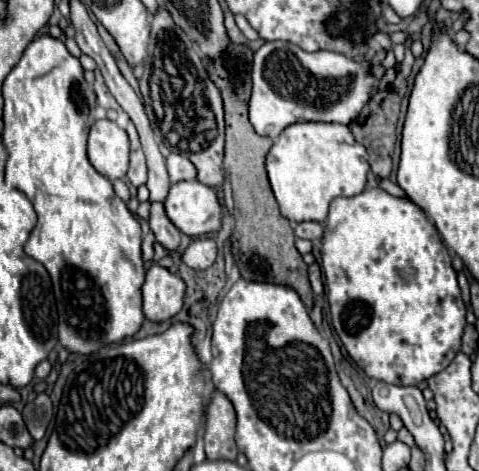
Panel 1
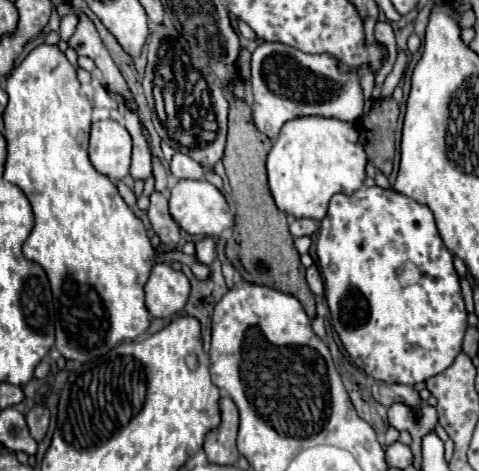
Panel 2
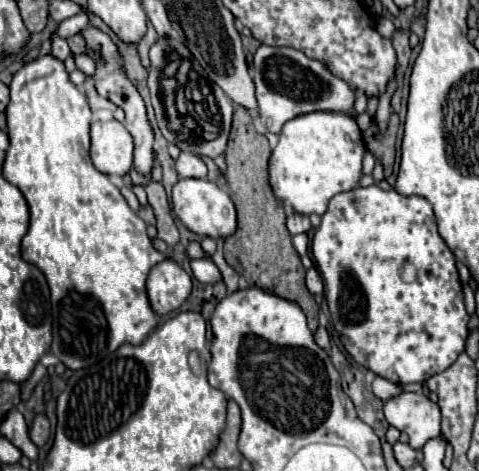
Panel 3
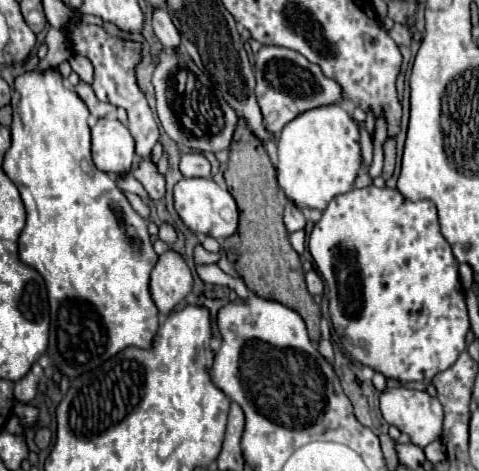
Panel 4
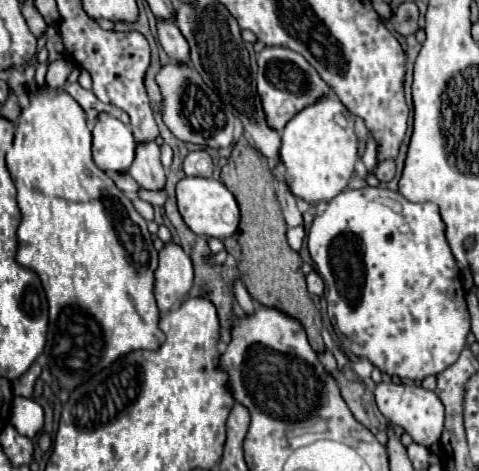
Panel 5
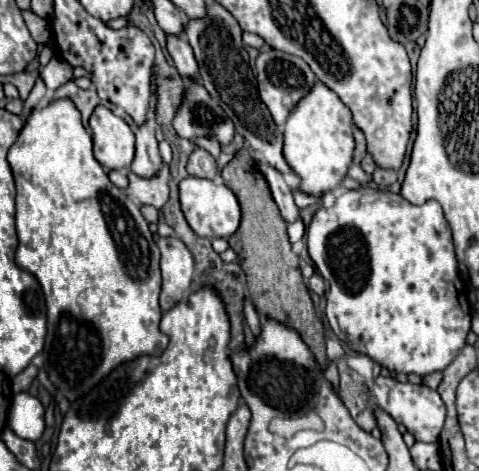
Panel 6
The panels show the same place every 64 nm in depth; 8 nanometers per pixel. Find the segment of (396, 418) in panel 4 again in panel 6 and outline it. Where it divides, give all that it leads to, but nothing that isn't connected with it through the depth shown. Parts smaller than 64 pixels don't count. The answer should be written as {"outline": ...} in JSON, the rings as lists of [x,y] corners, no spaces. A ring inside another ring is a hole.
{"outline":[[[378,376],[374,378],[370,386],[378,406],[388,412],[398,424],[404,424],[406,430],[418,440],[418,442],[438,442],[440,430],[444,426],[446,408],[440,398],[440,394],[424,384],[410,384],[410,382],[398,382],[392,376]]]}

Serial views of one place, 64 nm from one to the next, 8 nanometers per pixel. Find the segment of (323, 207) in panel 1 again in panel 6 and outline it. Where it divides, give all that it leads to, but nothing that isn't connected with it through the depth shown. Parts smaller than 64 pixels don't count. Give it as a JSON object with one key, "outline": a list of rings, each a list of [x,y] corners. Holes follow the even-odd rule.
{"outline":[[[316,82],[308,96],[290,112],[284,130],[284,156],[290,168],[302,178],[300,190],[316,196],[340,186],[352,164],[352,150],[352,112],[328,86]]]}

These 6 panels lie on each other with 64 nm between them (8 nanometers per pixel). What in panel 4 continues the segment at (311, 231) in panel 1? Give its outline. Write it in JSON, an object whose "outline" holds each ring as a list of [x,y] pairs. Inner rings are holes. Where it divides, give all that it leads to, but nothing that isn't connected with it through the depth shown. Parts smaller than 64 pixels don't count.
{"outline":[[[286,200],[286,208],[284,208],[284,224],[286,224],[288,232],[300,230],[300,228],[304,228],[304,224],[306,224],[306,218],[304,218],[304,214],[300,212],[300,208],[298,208],[294,202],[290,202],[290,200]]]}

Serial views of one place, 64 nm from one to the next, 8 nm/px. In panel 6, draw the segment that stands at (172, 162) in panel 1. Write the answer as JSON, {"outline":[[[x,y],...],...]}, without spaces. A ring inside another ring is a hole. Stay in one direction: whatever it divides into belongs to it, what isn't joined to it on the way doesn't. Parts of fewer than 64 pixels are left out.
{"outline":[[[196,148],[196,150],[190,154],[186,170],[188,170],[188,174],[192,174],[192,176],[208,178],[208,180],[216,180],[216,178],[220,176],[216,158],[214,158],[210,152],[202,150],[202,148]]]}

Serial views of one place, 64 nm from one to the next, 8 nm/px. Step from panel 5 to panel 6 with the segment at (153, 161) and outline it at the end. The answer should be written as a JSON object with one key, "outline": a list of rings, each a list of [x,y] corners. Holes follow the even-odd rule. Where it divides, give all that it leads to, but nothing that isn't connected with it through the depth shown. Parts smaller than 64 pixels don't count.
{"outline":[[[152,84],[150,86],[150,108],[148,108],[148,120],[144,124],[140,124],[134,134],[136,134],[136,156],[134,156],[134,162],[130,166],[130,170],[138,176],[154,176],[160,166],[162,166],[162,158],[160,158],[160,152],[158,152],[158,140],[154,136],[154,130],[156,130],[156,120],[154,120],[154,114],[156,114],[156,104],[158,104],[158,96],[156,96],[156,90],[158,90],[158,84]]]}

